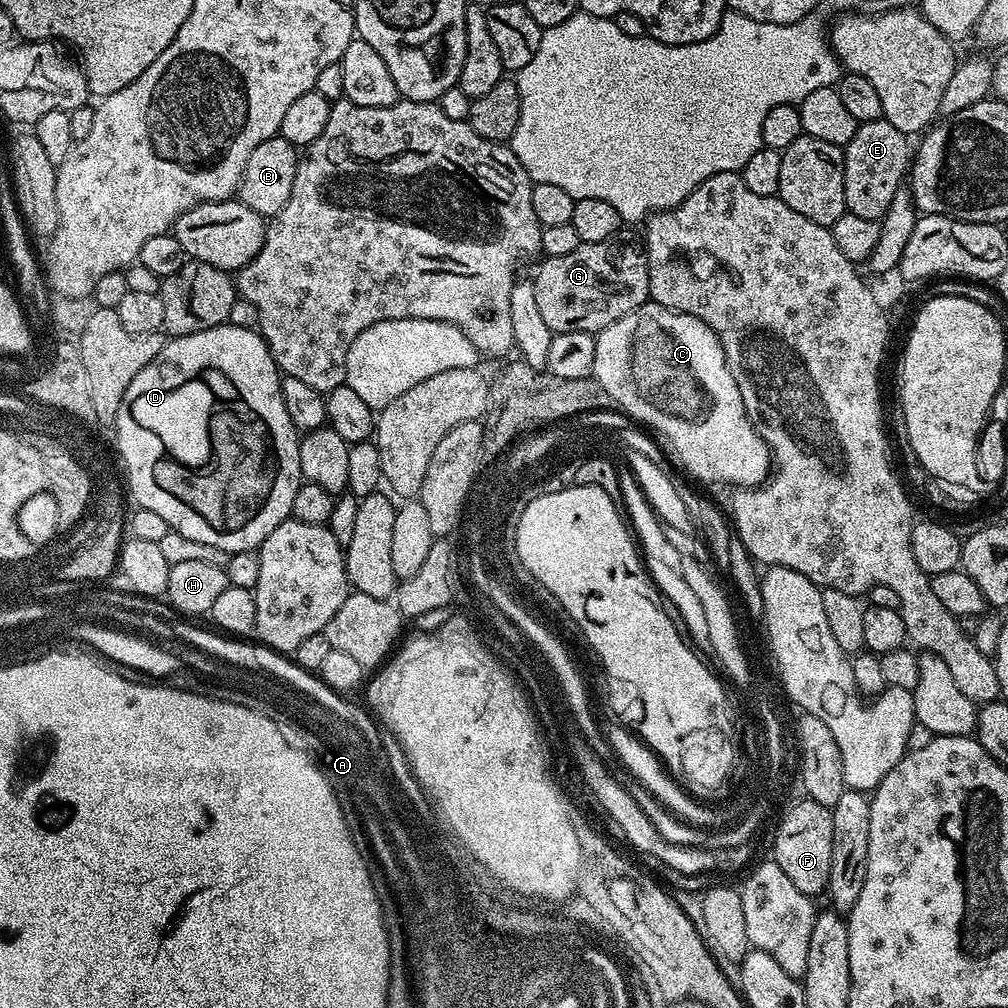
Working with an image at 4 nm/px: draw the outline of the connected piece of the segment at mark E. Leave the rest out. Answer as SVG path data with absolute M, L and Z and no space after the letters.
M883 118L860 124L854 138L850 138L844 149L844 207L858 214L858 218L881 221L894 194L905 183L910 172L909 137L902 130L890 126Z

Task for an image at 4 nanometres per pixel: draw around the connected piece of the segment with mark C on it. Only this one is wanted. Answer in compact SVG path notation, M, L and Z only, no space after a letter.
M649 302L610 322L610 326L595 333L595 338L592 376L600 383L602 392L618 402L622 413L636 424L653 428L670 452L672 447L671 455L678 464L680 459L679 467L693 481L754 488L768 479L774 467L768 443L758 435L746 414L742 394L738 394L738 382L734 382L734 374L728 369L724 348L706 322Z

